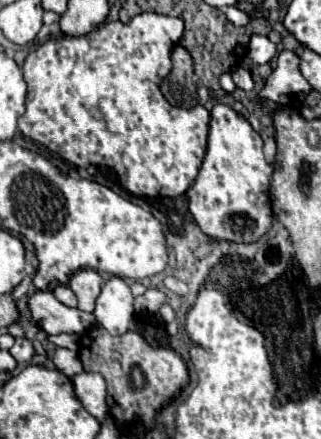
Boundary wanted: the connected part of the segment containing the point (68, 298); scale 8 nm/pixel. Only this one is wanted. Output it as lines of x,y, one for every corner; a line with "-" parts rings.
57,284
57,286
53,286
53,296
55,296
59,302
63,302
65,306
77,306
77,298
75,298
75,294
73,294
65,284

